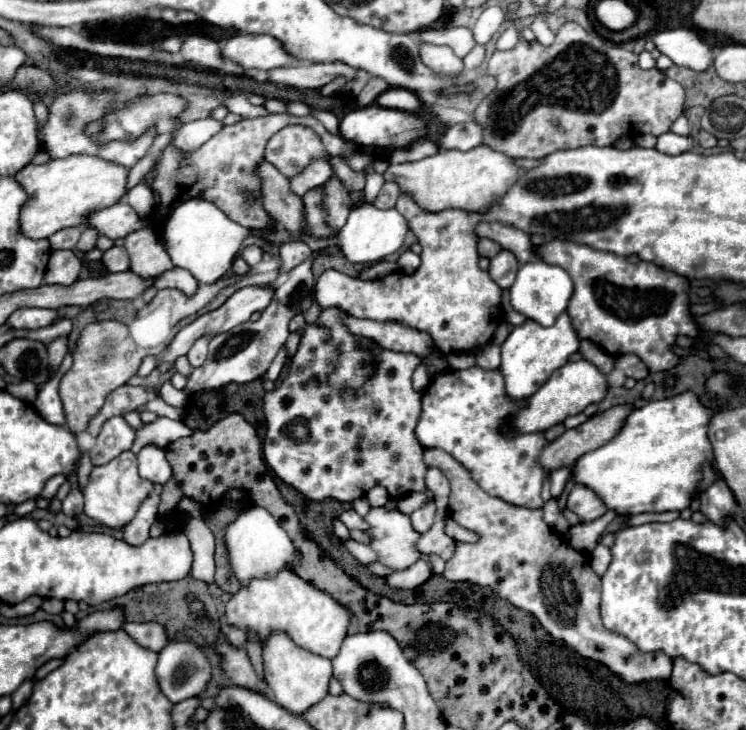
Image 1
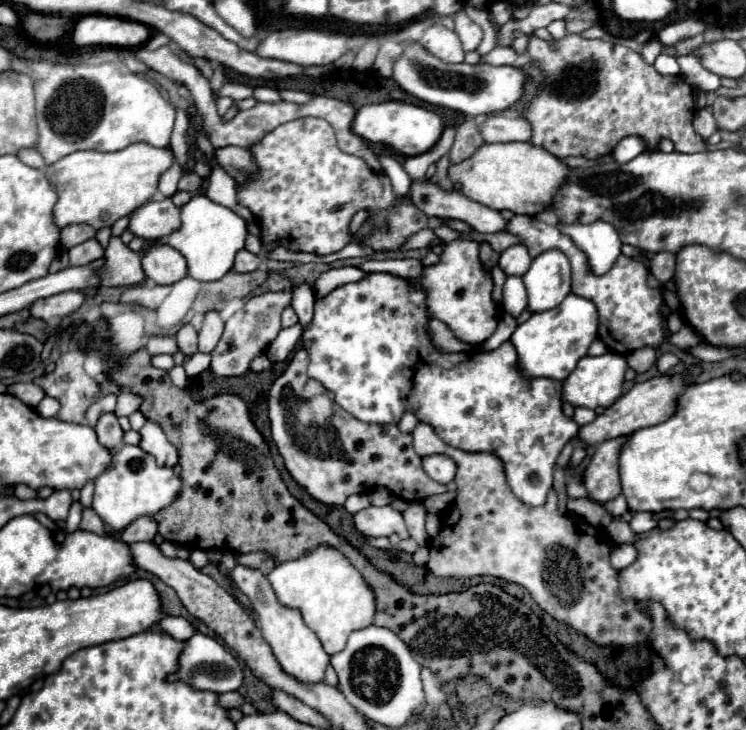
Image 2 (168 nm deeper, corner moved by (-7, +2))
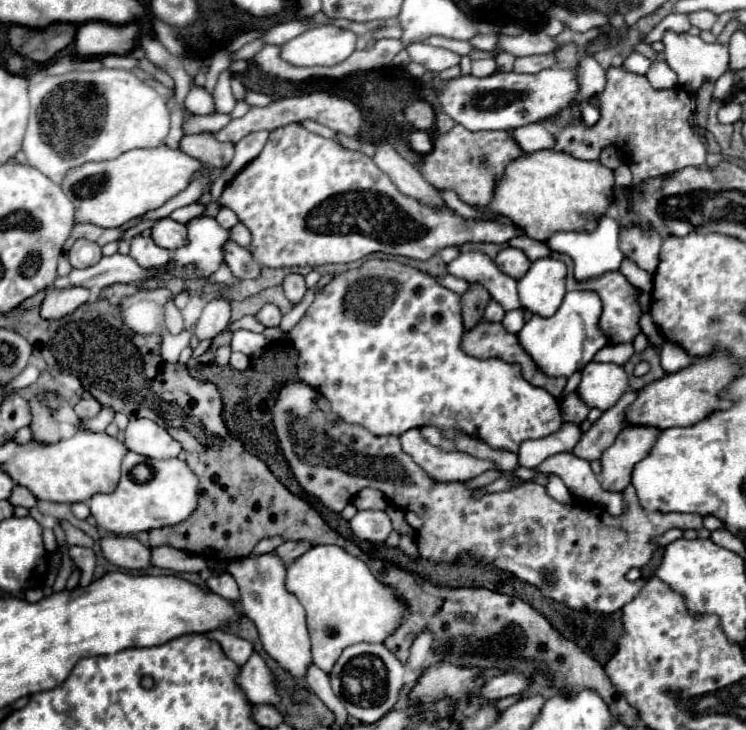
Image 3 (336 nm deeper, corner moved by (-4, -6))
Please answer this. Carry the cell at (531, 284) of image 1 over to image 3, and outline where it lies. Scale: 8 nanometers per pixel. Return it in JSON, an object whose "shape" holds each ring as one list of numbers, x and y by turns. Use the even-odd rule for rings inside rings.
{"shape":[[537,259,531,269,517,281,523,309,535,315,551,317,565,297,565,263,559,259]]}

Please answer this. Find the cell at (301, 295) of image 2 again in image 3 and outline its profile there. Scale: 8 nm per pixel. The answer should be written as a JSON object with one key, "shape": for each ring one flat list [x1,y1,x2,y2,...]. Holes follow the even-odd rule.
{"shape":[[289,273,289,275,283,279,283,289,285,289,285,295,287,295,293,303,299,303,301,297,305,295,305,291,307,291,303,275,299,275,299,273]]}

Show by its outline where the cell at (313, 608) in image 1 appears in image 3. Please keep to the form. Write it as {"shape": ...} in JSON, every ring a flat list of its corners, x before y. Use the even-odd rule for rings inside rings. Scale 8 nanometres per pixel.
{"shape":[[315,545,301,557,297,557,287,569,287,589,297,595,299,603,307,611,307,627,311,637,311,659,317,667,329,673,345,647,355,643,383,643,409,613,409,605,397,595,397,589,381,583,361,559,349,555,339,545]]}

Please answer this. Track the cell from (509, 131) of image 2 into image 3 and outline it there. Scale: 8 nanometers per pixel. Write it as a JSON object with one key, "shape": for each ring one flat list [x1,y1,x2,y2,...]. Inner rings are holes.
{"shape":[[533,123,533,125,513,129,509,133,515,137,515,141,519,143,519,147,525,153,535,153,535,151,541,151,541,149,553,149,557,129,553,125]]}

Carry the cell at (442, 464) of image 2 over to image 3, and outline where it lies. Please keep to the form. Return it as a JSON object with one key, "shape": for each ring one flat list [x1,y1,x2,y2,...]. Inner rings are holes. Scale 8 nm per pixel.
{"shape":[[419,429,405,431,401,435,401,445,403,451,435,481,467,481,493,469,491,461,477,459,465,451,443,451,437,445,431,445]]}

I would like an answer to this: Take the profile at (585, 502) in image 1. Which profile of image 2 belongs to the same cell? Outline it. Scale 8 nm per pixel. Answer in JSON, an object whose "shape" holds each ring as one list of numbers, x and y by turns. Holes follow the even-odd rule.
{"shape":[[624,437,604,441,592,455,584,473,584,487,590,501,604,505,622,493,618,479,618,451,622,443]]}

